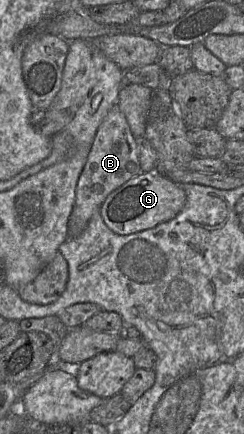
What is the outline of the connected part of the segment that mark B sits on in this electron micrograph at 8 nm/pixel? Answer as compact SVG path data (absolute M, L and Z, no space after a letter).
M115 105L101 122L93 141L87 162L76 187L76 199L68 222L69 237L77 237L86 229L96 211L108 195L130 179L142 173L136 139L129 124Z

